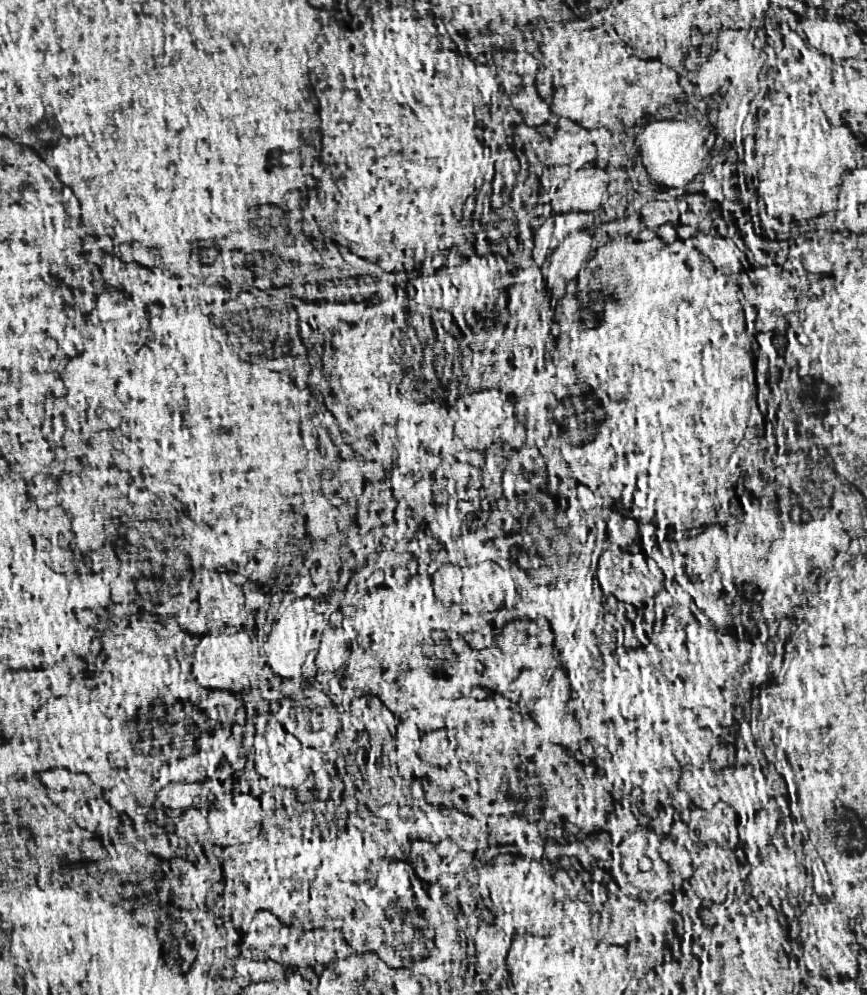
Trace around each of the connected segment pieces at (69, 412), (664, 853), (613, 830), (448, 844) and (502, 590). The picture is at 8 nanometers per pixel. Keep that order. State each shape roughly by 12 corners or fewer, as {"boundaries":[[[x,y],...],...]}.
{"boundaries":[[[70,406],[64,408],[62,416],[68,430],[74,434],[80,432],[76,412]],[[680,820],[662,838],[660,858],[690,880],[696,834]],[[618,806],[606,814],[606,826],[616,846],[638,826],[630,810]],[[450,838],[438,844],[438,852],[444,864],[450,864],[458,852]],[[492,560],[468,564],[460,606],[486,614],[518,598],[514,576]]]}

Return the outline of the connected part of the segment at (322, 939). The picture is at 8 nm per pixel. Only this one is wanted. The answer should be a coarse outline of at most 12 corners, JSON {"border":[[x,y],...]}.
{"border":[[330,930],[312,934],[316,964],[338,958],[340,934]]}

